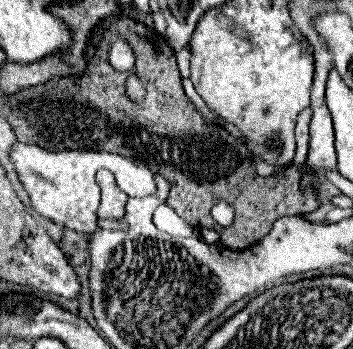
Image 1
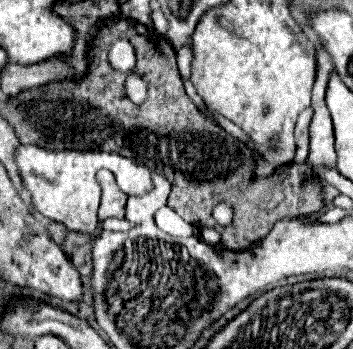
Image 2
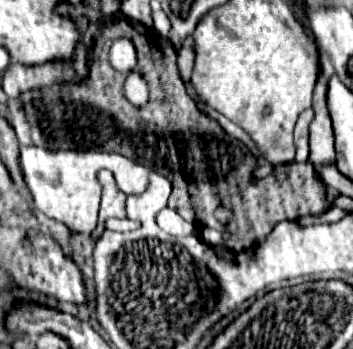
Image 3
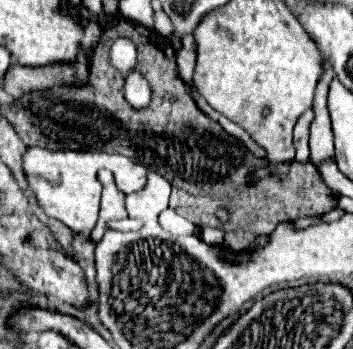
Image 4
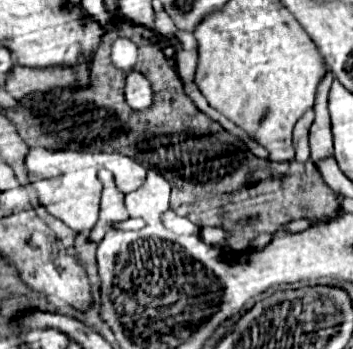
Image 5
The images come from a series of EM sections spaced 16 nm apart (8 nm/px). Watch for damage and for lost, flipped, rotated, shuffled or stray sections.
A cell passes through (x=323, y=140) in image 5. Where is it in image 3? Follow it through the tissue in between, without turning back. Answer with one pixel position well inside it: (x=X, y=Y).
(x=322, y=135)

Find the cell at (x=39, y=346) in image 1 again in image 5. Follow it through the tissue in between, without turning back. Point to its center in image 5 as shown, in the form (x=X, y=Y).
(x=53, y=342)

